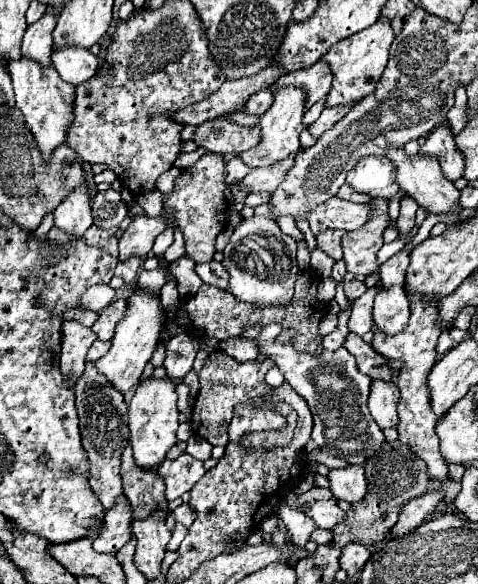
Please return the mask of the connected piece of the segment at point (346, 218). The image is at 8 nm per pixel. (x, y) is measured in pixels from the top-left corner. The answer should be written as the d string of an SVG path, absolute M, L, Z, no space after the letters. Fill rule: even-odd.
M332 197L330 201L318 205L314 213L310 213L308 223L314 235L326 231L326 229L342 229L342 231L356 231L362 227L368 219L370 207L368 205L356 205L338 197Z

